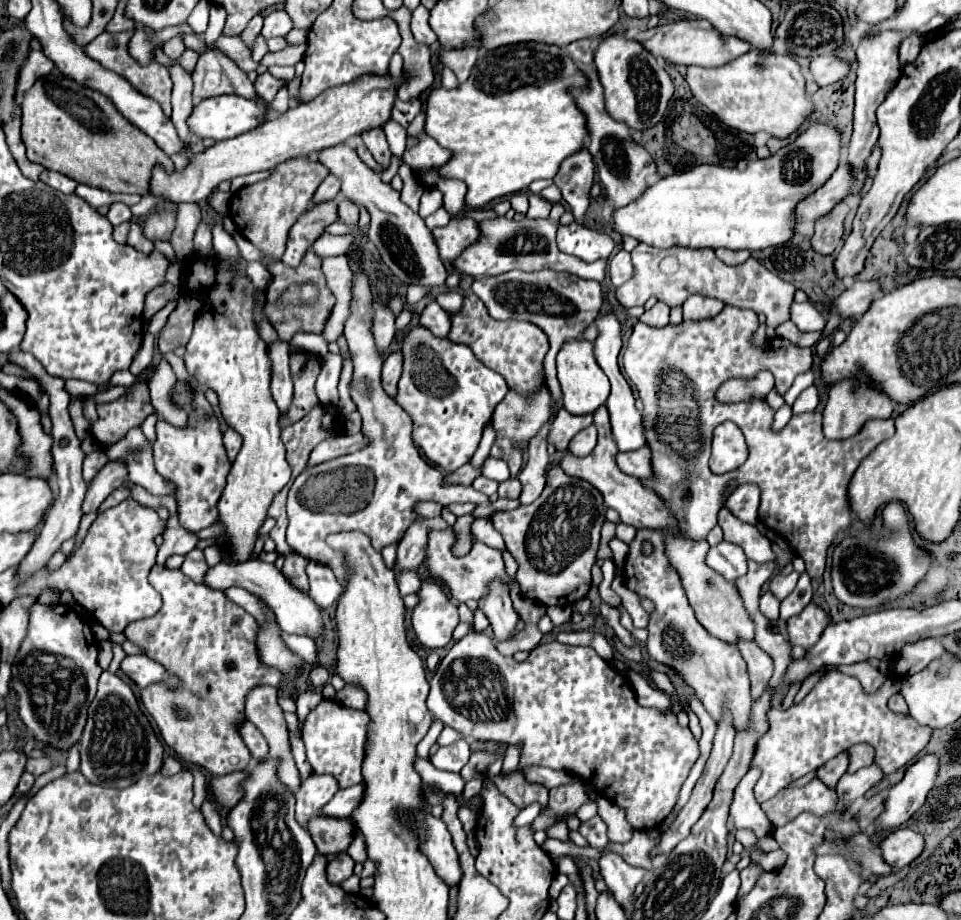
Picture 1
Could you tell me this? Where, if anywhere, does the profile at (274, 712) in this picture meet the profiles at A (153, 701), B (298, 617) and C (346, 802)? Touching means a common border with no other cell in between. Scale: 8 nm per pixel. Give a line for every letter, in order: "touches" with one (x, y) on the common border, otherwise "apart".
A: touches (252, 689)
B: apart
C: apart

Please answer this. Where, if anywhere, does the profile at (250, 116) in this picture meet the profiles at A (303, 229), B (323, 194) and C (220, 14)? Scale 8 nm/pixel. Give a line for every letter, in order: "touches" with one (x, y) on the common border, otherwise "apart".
A: apart
B: apart
C: apart

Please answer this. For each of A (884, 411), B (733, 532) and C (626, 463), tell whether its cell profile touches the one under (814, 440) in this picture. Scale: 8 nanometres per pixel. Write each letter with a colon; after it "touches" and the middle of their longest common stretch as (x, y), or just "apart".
A: touches (850, 436)
B: touches (718, 512)
C: touches (651, 463)

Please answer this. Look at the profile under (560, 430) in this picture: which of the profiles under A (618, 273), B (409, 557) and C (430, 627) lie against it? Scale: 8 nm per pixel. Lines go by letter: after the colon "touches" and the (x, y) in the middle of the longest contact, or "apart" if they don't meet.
A: apart
B: apart
C: apart

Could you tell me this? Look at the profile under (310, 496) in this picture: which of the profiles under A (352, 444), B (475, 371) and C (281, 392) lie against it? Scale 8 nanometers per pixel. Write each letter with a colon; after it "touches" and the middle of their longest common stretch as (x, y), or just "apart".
A: touches (341, 455)
B: touches (411, 432)
C: apart

